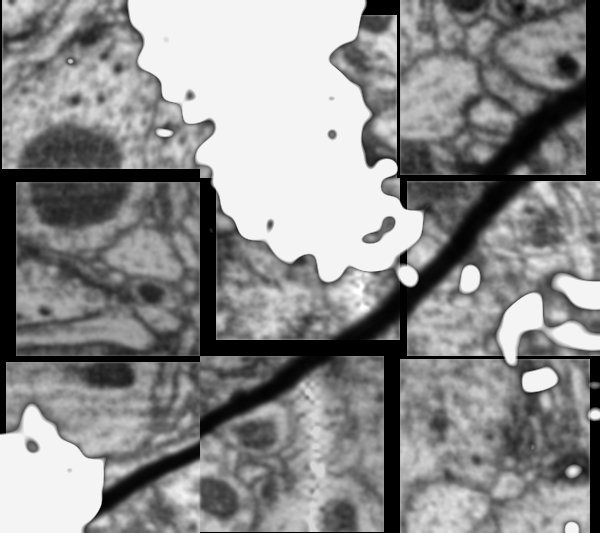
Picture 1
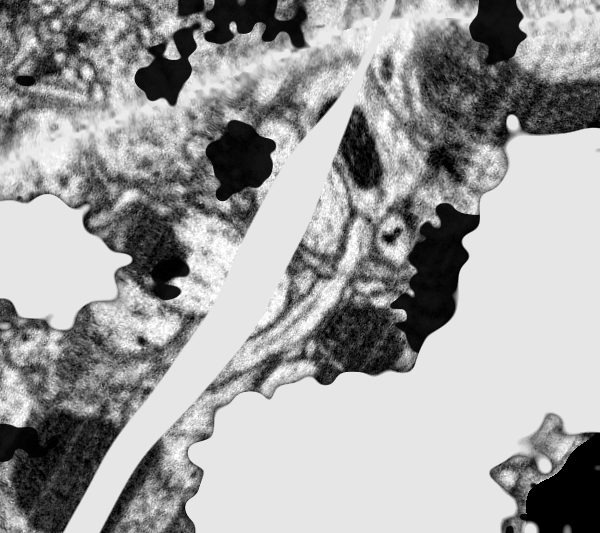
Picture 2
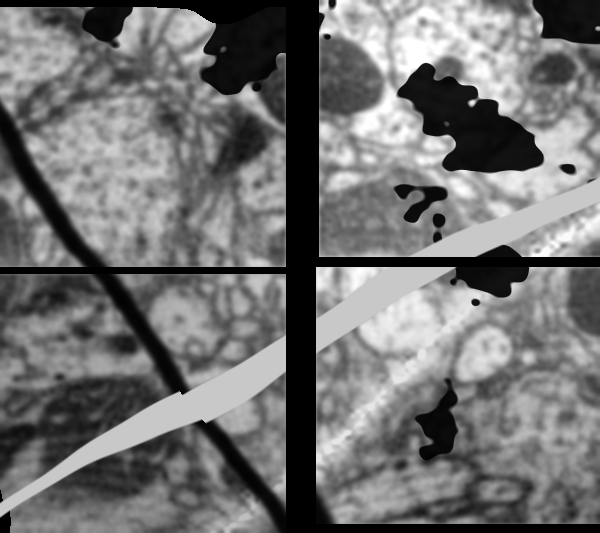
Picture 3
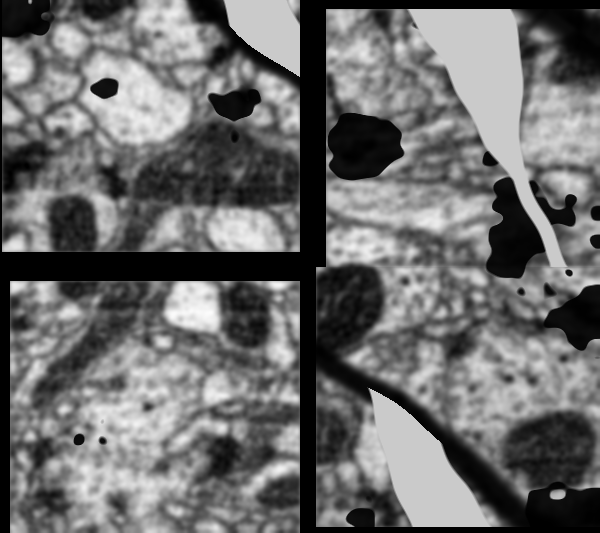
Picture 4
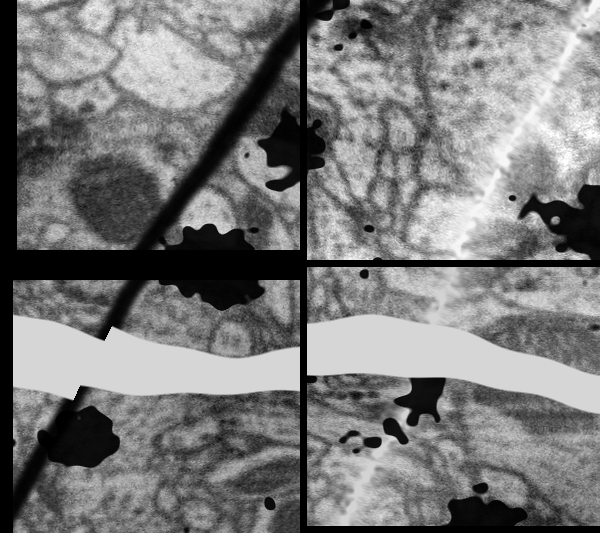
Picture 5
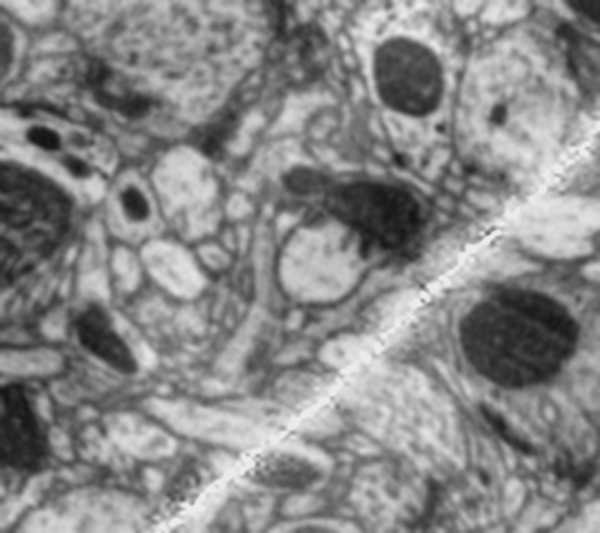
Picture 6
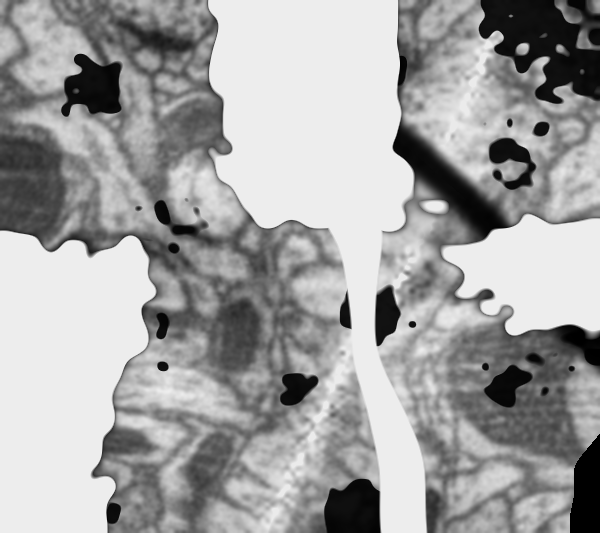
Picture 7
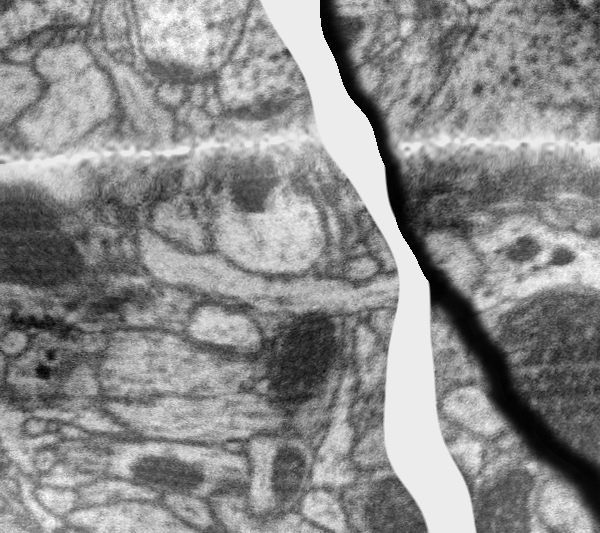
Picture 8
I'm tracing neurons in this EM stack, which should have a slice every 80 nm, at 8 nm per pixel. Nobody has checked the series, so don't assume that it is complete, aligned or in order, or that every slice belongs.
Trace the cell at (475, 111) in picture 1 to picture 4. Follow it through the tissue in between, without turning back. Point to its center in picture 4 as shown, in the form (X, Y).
(68, 121)

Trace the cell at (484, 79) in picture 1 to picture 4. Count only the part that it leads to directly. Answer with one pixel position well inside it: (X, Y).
(57, 85)

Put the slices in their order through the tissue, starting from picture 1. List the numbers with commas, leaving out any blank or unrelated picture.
1, 4, 5, 3, 6, 7, 8, 2

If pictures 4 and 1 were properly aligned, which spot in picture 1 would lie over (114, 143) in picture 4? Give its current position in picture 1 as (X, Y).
(458, 135)

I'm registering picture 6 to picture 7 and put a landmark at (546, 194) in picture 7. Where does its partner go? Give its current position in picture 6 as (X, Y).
(57, 38)

